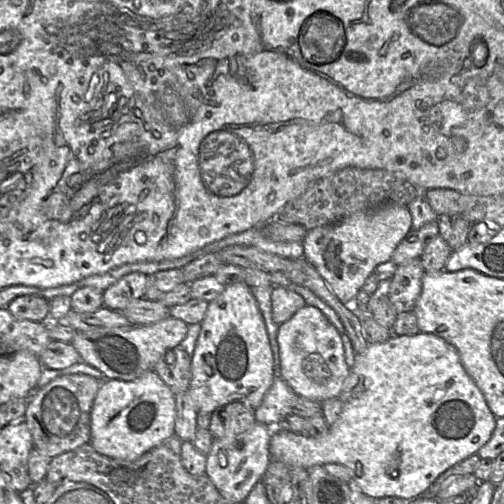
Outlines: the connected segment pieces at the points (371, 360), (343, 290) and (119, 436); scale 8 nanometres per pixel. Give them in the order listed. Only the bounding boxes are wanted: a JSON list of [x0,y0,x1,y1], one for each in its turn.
[[269,332,496,500],[301,203,412,305],[89,370,175,461]]

